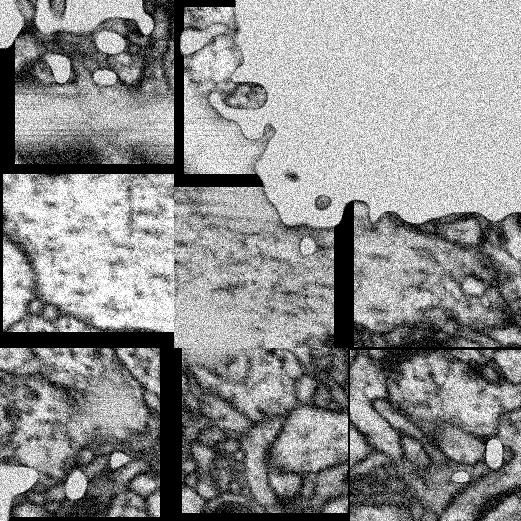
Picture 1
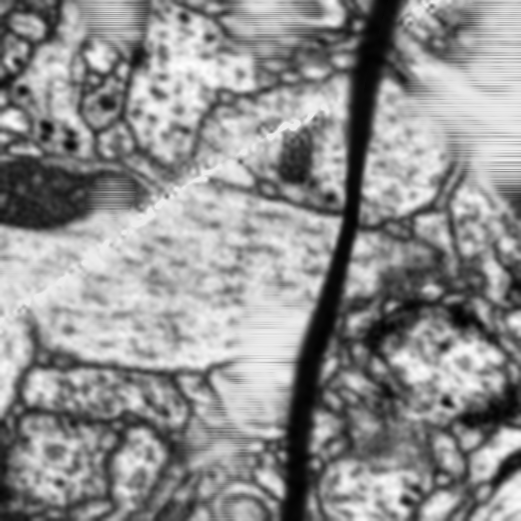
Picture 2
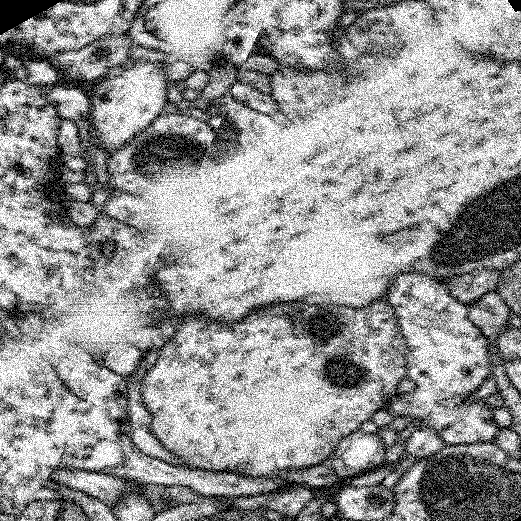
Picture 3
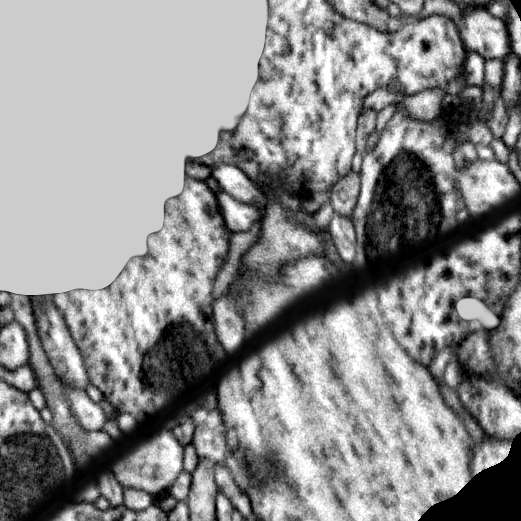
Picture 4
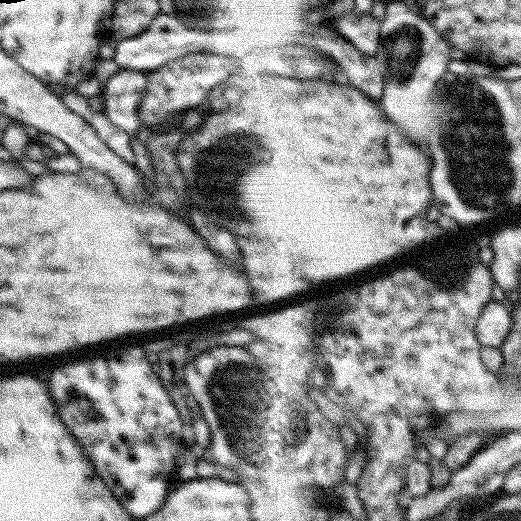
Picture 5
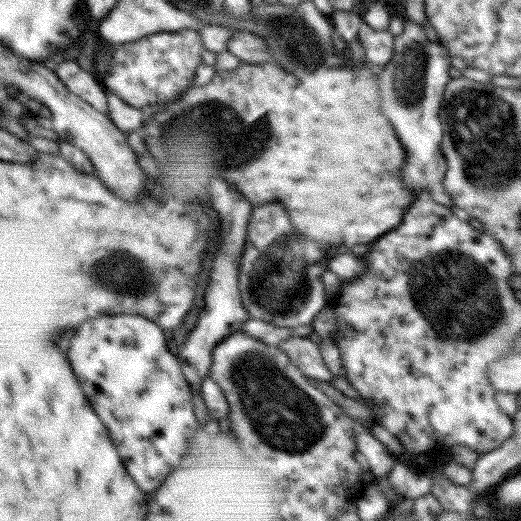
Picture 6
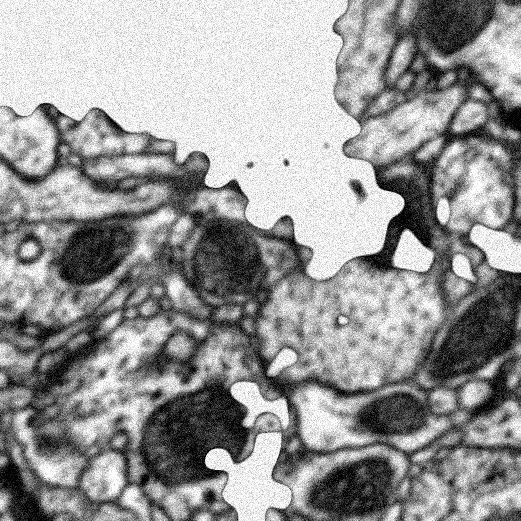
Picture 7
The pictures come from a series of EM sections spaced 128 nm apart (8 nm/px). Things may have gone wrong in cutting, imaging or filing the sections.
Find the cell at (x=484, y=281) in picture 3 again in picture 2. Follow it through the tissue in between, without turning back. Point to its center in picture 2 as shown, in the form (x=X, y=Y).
(x=116, y=142)

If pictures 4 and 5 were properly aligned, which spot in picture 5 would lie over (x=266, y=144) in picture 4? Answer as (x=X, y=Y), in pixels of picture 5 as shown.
(x=376, y=317)

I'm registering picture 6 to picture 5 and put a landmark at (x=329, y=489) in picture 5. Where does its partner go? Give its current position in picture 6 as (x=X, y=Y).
(x=344, y=484)

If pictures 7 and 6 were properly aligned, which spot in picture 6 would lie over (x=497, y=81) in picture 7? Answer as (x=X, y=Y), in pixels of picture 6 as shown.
(x=42, y=57)

